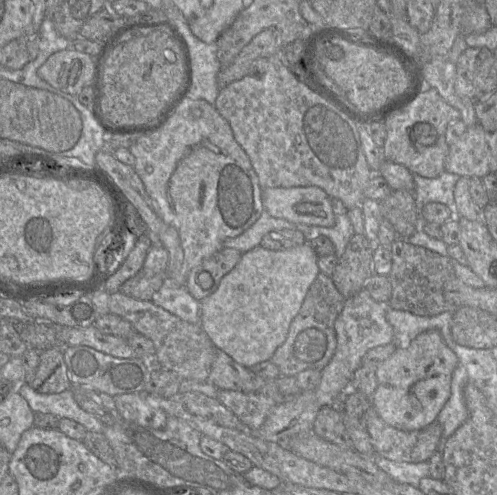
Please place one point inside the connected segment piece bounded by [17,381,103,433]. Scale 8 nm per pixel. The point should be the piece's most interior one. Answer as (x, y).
(63, 404)

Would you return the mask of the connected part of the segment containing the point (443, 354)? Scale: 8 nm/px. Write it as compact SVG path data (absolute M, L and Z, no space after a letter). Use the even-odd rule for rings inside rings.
M438 330L420 334L408 346L398 347L395 353L376 366L377 388L370 398L371 406L388 425L405 431L421 430L437 421L451 394L452 374L458 365L456 354L445 343Z

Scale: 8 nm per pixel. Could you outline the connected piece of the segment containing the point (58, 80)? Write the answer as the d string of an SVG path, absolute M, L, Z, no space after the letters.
M72 47L57 51L39 67L38 76L52 87L77 96L85 86L93 86L94 55Z

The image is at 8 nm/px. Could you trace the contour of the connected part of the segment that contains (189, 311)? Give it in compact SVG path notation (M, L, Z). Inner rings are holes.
M166 283L152 296L151 301L189 323L200 323L200 304L185 286Z

